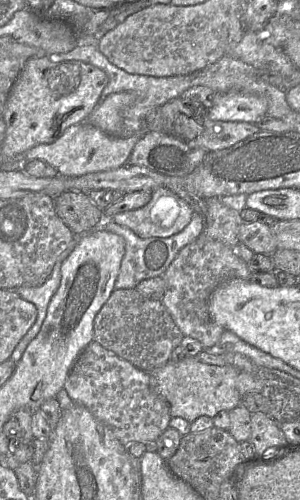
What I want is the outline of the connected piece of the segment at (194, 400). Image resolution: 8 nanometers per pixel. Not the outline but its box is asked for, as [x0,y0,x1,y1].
[148,356,265,423]

